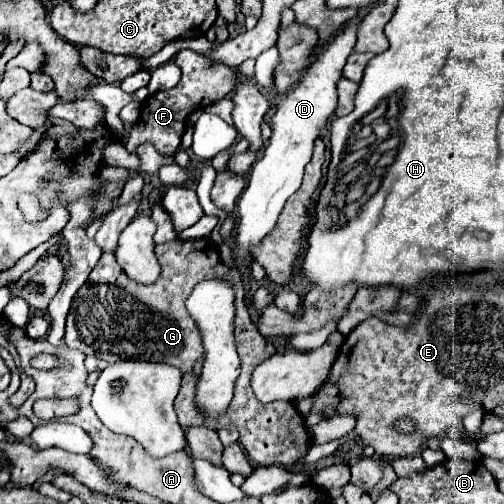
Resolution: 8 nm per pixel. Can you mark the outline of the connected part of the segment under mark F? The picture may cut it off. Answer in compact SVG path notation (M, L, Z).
M181 49L175 55L173 61L183 71L181 81L171 91L155 93L143 103L141 119L139 119L137 125L133 125L133 129L129 133L129 139L127 139L127 145L125 145L129 153L137 153L139 145L151 143L161 155L173 155L177 151L177 147L181 145L181 135L185 131L187 115L197 111L197 109L207 107L209 103L215 103L215 101L223 99L225 95L229 95L235 89L235 83L237 83L235 73L223 63L219 65L219 63L209 61L207 55L199 55L191 49Z

